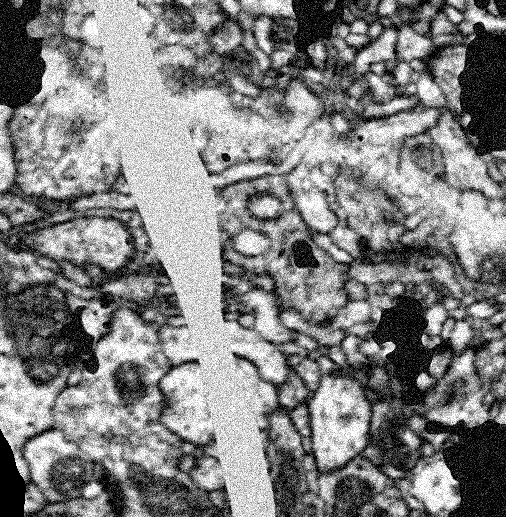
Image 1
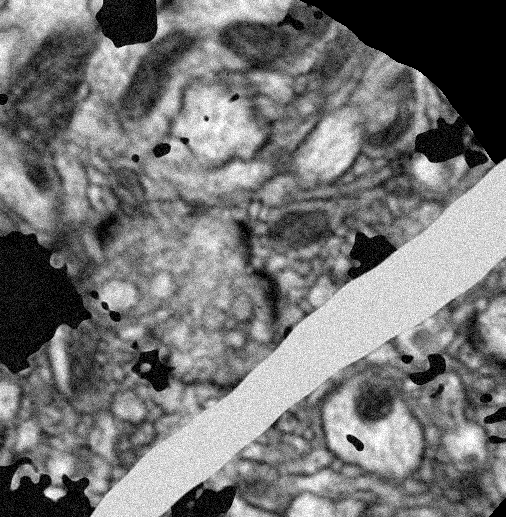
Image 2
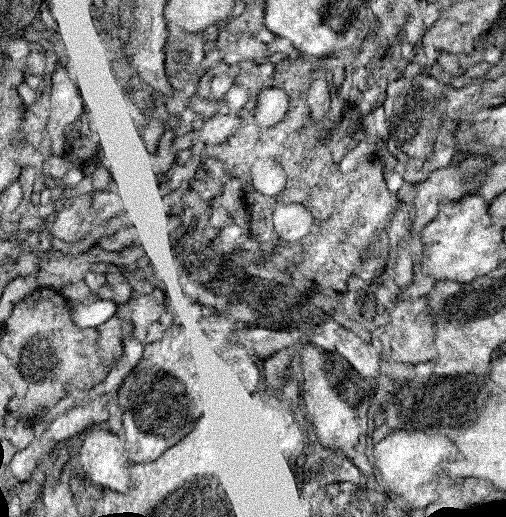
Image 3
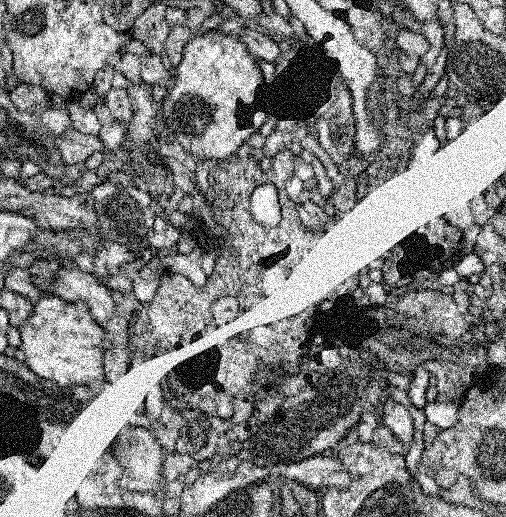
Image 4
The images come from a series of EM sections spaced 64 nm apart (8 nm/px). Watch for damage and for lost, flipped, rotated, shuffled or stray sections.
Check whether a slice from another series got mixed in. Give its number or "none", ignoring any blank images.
none

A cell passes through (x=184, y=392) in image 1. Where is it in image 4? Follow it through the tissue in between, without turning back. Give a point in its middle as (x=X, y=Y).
(x=60, y=343)

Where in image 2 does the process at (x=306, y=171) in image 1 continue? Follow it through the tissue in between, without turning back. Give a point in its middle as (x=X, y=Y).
(x=131, y=334)

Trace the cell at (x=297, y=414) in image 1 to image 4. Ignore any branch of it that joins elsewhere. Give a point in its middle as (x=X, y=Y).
(x=17, y=280)

